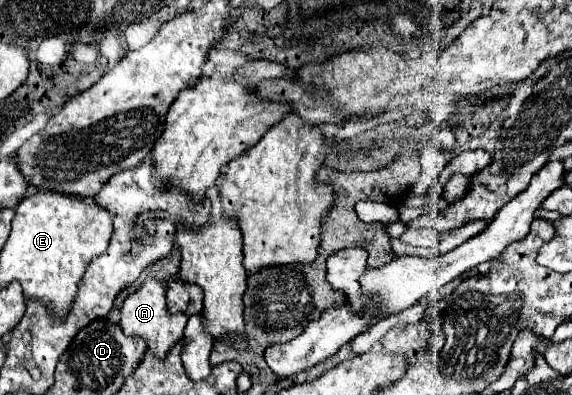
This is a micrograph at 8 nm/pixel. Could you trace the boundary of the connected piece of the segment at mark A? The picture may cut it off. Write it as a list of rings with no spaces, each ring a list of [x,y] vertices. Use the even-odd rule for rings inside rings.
[[[145,281],[141,289],[131,293],[121,311],[119,311],[119,325],[125,335],[129,337],[141,337],[147,341],[147,351],[151,351],[157,357],[165,357],[167,349],[177,345],[177,341],[183,339],[183,329],[187,323],[187,317],[183,313],[167,313],[167,303],[165,303],[165,287],[159,281]]]

